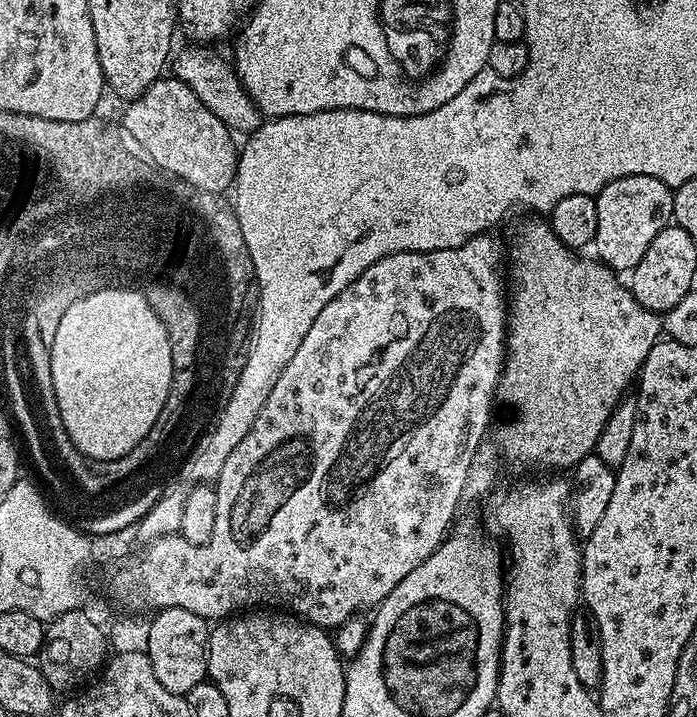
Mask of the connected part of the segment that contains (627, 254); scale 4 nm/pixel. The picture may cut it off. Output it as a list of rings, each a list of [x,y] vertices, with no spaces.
[[[649,176],[618,178],[596,193],[598,230],[594,249],[599,263],[607,264],[617,274],[631,273],[632,268],[642,262],[646,246],[654,242],[663,228],[673,223],[672,194],[673,189],[667,188],[658,178]]]

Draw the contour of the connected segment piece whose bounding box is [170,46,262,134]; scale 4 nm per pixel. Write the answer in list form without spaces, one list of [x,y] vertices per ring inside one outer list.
[[[192,47],[196,48],[184,48],[181,52],[179,49],[175,53],[170,64],[171,75],[177,80],[186,82],[186,86],[190,86],[194,94],[198,94],[202,106],[206,106],[206,110],[210,110],[210,114],[214,114],[216,118],[222,118],[222,122],[227,128],[232,129],[233,133],[249,134],[255,131],[262,123],[262,113],[248,97],[248,91],[240,85],[240,80],[230,67],[229,61],[227,64],[218,53],[211,52],[208,49],[211,47]]]

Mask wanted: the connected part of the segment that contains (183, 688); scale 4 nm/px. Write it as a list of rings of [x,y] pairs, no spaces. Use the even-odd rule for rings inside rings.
[[[181,607],[159,609],[150,620],[145,655],[150,658],[154,676],[175,696],[186,696],[194,686],[203,683],[208,675],[209,621]]]

